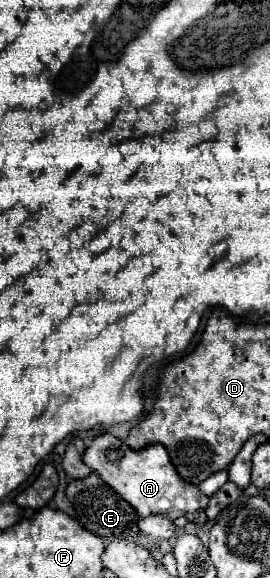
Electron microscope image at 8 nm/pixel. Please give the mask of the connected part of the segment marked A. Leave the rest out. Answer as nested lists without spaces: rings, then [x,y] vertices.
[[[105,433],[93,439],[93,443],[85,449],[83,461],[113,489],[117,491],[139,517],[149,515],[165,515],[169,519],[177,519],[181,515],[193,515],[197,511],[205,511],[209,499],[195,485],[185,485],[177,471],[173,469],[167,449],[163,445],[149,445],[145,449],[133,451],[121,439]]]

